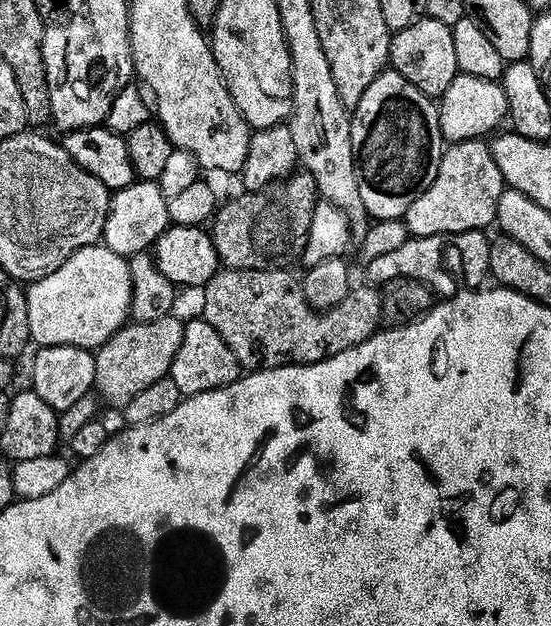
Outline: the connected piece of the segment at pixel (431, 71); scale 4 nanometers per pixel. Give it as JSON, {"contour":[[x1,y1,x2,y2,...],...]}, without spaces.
{"contour":[[429,18,417,20,412,26,393,33,390,41,390,64,393,71,399,72,406,81,416,90,420,90,427,98,440,98,452,86,452,82,460,75,458,63,456,62,456,42,454,41,454,30,444,26,444,22,436,22]]}

